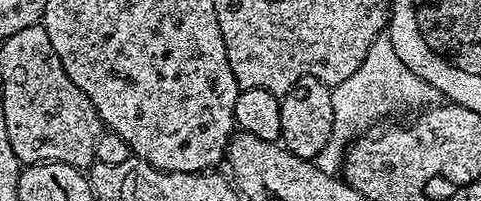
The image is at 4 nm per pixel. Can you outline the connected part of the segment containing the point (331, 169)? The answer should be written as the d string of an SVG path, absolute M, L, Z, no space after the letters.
M388 32L375 36L375 44L371 44L367 56L363 56L363 64L359 64L359 68L355 68L355 73L347 76L343 84L332 87L332 91L331 109L335 112L335 120L331 128L331 140L323 144L323 152L317 154L315 163L320 171L336 176L342 173L350 146L356 139L368 135L376 122L392 114L405 114L408 110L424 111L439 98L437 90L431 88L427 80L415 76L415 72L411 72L411 68L399 60Z

